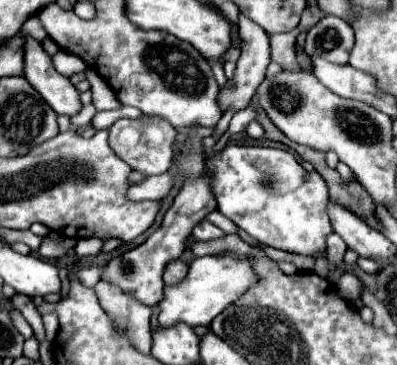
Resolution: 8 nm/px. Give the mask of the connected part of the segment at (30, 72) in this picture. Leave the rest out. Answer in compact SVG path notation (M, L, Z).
M21 35L23 39L25 39L25 67L23 67L23 77L29 81L29 85L35 89L35 91L39 91L39 95L53 107L53 111L57 113L57 115L75 115L79 109L81 109L81 101L79 101L79 91L71 85L71 81L65 77L65 75L61 75L61 73L57 73L55 69L53 69L53 61L51 61L51 57L43 51L43 47L41 47L41 43L39 41L35 41L33 37L29 37L29 35Z

